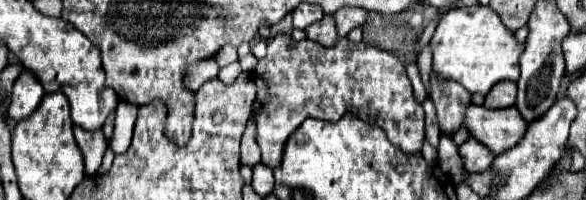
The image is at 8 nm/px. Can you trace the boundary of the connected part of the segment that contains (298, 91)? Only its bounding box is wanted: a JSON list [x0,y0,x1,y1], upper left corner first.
[253,35,425,167]

